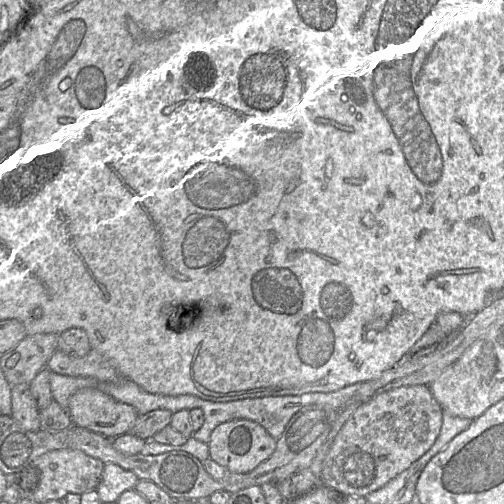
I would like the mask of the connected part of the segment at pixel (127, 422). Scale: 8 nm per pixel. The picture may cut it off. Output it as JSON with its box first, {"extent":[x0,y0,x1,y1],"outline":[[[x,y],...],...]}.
{"extent":[68,388,138,438],"outline":[[[82,388],[70,397],[68,415],[73,424],[107,438],[130,432],[138,418],[131,405],[93,388]]]}

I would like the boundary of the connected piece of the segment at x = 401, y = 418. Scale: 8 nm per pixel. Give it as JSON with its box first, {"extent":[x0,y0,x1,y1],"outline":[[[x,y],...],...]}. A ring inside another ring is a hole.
{"extent":[322,386,442,497],"outline":[[[406,386],[381,393],[360,404],[335,436],[323,463],[322,484],[345,495],[366,497],[425,454],[441,425],[442,408],[429,386]]]}

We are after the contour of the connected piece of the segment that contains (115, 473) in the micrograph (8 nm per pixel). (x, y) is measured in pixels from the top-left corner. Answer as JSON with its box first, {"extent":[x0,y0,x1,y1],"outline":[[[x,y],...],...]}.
{"extent":[96,463,138,503],"outline":[[[113,463],[104,464],[101,482],[96,491],[101,503],[116,503],[119,496],[138,483],[138,477]]]}

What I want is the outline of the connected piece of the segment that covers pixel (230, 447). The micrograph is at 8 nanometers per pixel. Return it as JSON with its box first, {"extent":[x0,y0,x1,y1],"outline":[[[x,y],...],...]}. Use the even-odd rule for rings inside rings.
{"extent":[209,420,276,474],"outline":[[[231,420],[218,425],[211,433],[209,458],[228,468],[233,474],[248,473],[268,459],[275,450],[276,440],[259,423],[248,420]]]}

